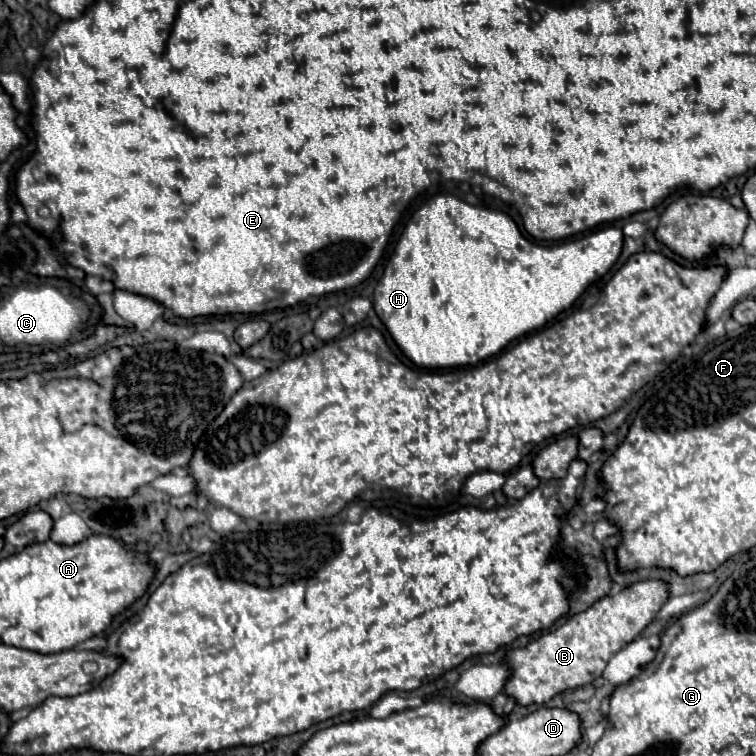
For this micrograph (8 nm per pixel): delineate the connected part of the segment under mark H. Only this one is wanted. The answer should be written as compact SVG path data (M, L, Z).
M440 194L440 196L434 196L429 199L408 222L408 226L404 228L398 244L396 244L396 250L384 270L384 276L382 280L378 282L376 290L374 290L374 310L378 314L378 318L386 324L388 332L392 334L392 338L396 340L396 344L400 346L400 350L418 366L422 366L425 369L448 369L456 368L456 366L474 366L490 356L496 356L502 348L506 348L514 338L520 338L532 330L538 330L542 326L546 326L550 320L554 320L560 312L568 310L578 298L580 294L596 280L600 280L612 266L614 262L618 260L620 252L622 252L622 242L624 242L624 234L620 228L604 228L604 230L598 230L598 232L592 232L590 236L586 238L580 238L580 240L572 240L572 242L564 242L564 244L558 244L554 248L542 248L542 246L536 246L532 242L528 242L516 222L504 214L504 212L498 212L498 210L488 210L488 208L478 208L478 206L470 206L466 202L462 202L460 198L456 196L450 196L450 194Z

